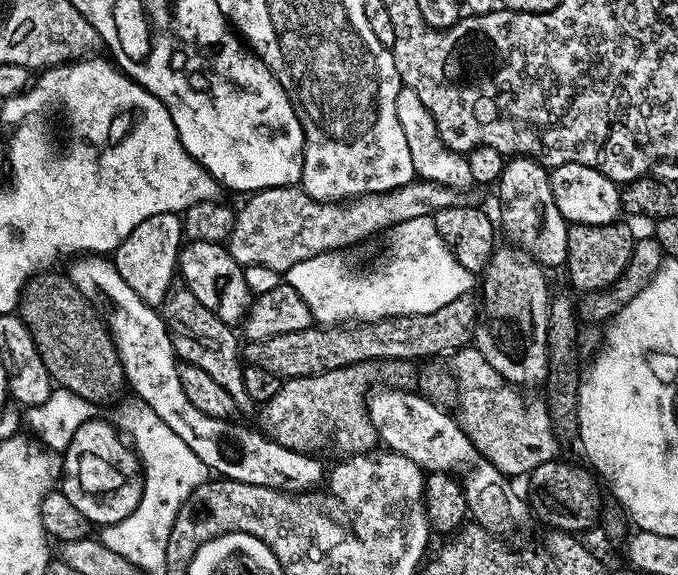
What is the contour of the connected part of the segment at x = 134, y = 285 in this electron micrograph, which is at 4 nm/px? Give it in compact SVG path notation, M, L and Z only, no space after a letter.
M167 212L146 218L146 222L139 224L116 247L114 261L118 274L145 303L160 306L169 295L173 287L172 275L177 275L178 272L178 257L182 251L180 240L182 241L181 217L175 212Z

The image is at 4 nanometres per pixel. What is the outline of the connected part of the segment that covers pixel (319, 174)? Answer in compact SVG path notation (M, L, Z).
M394 120L392 128L372 128L354 144L336 142L318 130L318 124L300 122L304 131L304 175L302 187L315 200L336 202L341 198L355 198L366 192L386 192L389 188L400 188L417 179L414 162L410 162L410 146L406 146L406 134L402 134L402 122Z

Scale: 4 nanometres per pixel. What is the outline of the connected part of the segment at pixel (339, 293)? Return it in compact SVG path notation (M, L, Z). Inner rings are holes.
M431 215L410 218L396 225L387 233L389 244L385 246L380 260L372 264L372 268L359 268L347 260L343 251L323 252L314 258L306 258L286 273L286 283L294 286L309 304L318 303L324 307L324 312L332 322L359 322L361 325L375 324L382 320L392 320L396 316L413 316L414 314L430 314L434 310L442 310L446 302L454 302L462 294L472 292L474 274L466 270L454 258L454 254L442 242L436 229L435 219Z

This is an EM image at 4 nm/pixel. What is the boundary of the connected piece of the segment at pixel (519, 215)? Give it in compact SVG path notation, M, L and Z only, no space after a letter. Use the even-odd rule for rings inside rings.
M509 159L505 163L504 173L498 181L499 188L504 205L500 208L498 224L503 235L505 232L510 243L517 244L521 248L519 251L525 257L531 258L539 265L563 265L568 259L568 229L570 225L554 202L549 169L536 160Z

